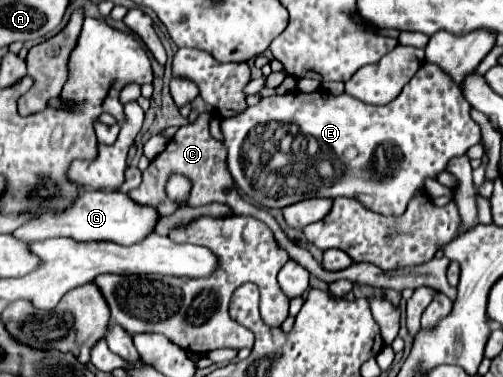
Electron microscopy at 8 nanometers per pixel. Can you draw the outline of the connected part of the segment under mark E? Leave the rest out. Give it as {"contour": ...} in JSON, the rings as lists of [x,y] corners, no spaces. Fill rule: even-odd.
{"contour":[[[424,64],[420,68],[420,72],[414,76],[414,80],[410,80],[406,84],[406,88],[402,88],[402,92],[386,106],[370,106],[362,100],[356,100],[348,94],[340,94],[340,96],[334,96],[330,92],[324,92],[324,90],[316,90],[312,94],[304,94],[304,92],[290,92],[290,94],[284,94],[284,96],[268,96],[264,98],[260,104],[244,110],[242,114],[238,116],[230,116],[230,118],[222,118],[220,122],[220,130],[222,130],[222,144],[226,146],[228,150],[228,156],[226,156],[226,166],[228,166],[228,172],[232,174],[234,182],[238,184],[238,188],[250,198],[254,200],[256,204],[260,204],[262,208],[284,208],[284,206],[290,206],[294,202],[300,202],[300,200],[306,200],[306,198],[338,198],[338,196],[346,196],[346,198],[358,198],[368,210],[372,212],[378,212],[382,216],[402,216],[402,212],[406,210],[406,204],[416,196],[416,194],[428,194],[426,192],[426,178],[438,178],[440,172],[446,170],[446,164],[456,158],[456,156],[462,156],[468,152],[470,146],[478,144],[482,134],[480,134],[480,126],[470,118],[470,104],[468,100],[462,96],[462,90],[434,64]],[[282,144],[290,144],[290,150],[282,150]],[[374,154],[376,154],[376,174],[372,174],[370,166],[374,164]]]}

